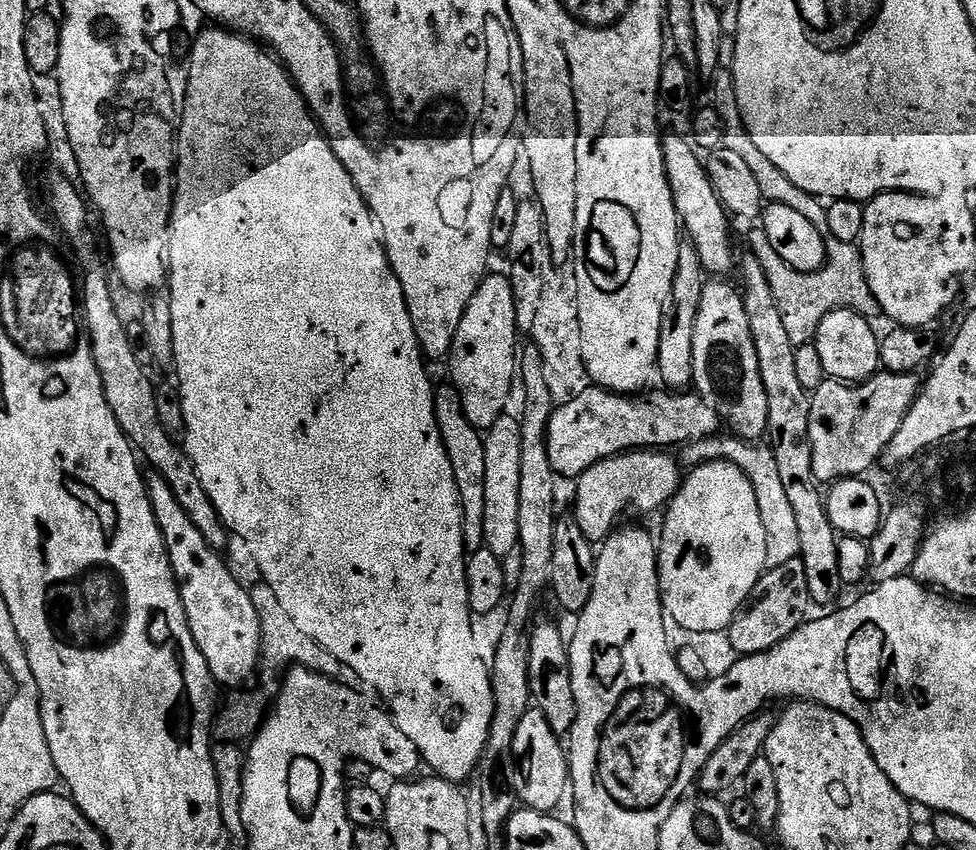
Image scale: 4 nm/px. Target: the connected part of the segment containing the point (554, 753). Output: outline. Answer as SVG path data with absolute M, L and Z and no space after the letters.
M532 706L528 709L522 722L518 725L516 741L513 750L516 753L517 794L519 803L525 809L545 814L555 813L556 807L563 802L564 796L570 792L570 773L568 771L568 753L561 737L546 722L539 708Z

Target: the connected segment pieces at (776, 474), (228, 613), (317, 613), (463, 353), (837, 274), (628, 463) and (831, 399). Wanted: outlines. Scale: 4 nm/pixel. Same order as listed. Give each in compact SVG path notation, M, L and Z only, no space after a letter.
M717 434L715 436L707 436L693 444L683 445L682 451L679 453L678 460L685 469L691 470L697 464L702 464L706 460L719 460L721 458L728 460L734 466L738 466L738 470L742 470L742 474L746 474L746 478L750 478L750 482L754 486L754 494L758 498L758 514L762 514L762 526L766 529L766 562L768 568L777 568L785 562L797 559L800 554L800 543L798 542L798 517L794 515L794 509L790 506L790 498L786 495L786 485L782 483L782 473L778 470L778 458L774 458L771 447L761 445L756 442L741 440L735 434Z
M149 475L146 483L154 518L168 551L176 585L180 587L190 634L202 658L206 658L213 681L220 686L236 688L251 678L260 662L259 618L249 589L236 581L235 574L224 565L220 557L223 555L202 538L194 522L190 522L190 514L178 506L174 490L170 490L162 477Z
M208 26L204 33L192 44L192 65L188 68L188 84L186 83L186 95L184 107L178 125L178 139L176 141L176 171L174 173L174 195L172 197L172 217L168 219L166 229L166 263L168 265L168 279L166 281L166 295L170 302L170 314L172 315L172 329L174 330L174 354L172 364L176 368L176 380L182 410L186 418L186 430L184 431L183 447L188 453L188 459L196 468L198 478L202 482L202 490L214 502L214 510L222 518L225 528L233 537L236 536L252 551L256 564L260 567L263 583L274 590L279 604L290 614L299 631L312 638L320 647L324 647L343 665L349 672L360 680L365 680L370 687L376 688L376 692L385 700L387 711L394 717L396 725L414 742L414 746L420 752L420 759L425 765L433 768L435 775L442 780L461 782L472 771L474 773L481 767L484 750L488 742L488 732L491 730L491 722L495 716L494 694L492 693L492 678L489 665L484 664L480 657L480 648L476 645L476 632L472 629L474 613L468 605L468 561L464 547L464 511L460 505L460 491L458 482L454 478L454 466L450 466L448 451L444 445L444 439L438 426L436 417L436 393L434 384L428 381L428 372L424 369L426 357L420 351L420 343L414 334L414 322L410 318L410 310L406 306L404 291L400 280L394 274L394 270L388 261L388 253L384 250L384 242L380 229L369 210L368 204L362 198L354 178L342 166L338 154L334 154L332 145L324 135L319 124L308 110L308 104L304 96L288 74L288 69L280 63L279 59L267 47L261 46L257 41L231 30L225 30L220 26Z
M489 275L483 282L480 283L480 288L474 294L472 304L470 306L466 306L466 310L464 311L464 323L458 330L454 345L454 357L456 356L456 377L454 377L454 383L457 390L460 391L464 397L464 413L466 414L466 418L470 418L470 422L479 426L481 429L487 430L492 428L494 426L494 422L498 422L498 418L505 415L507 408L504 407L507 406L508 399L510 399L512 396L512 384L514 388L514 381L518 376L518 348L515 348L515 346L512 345L512 335L517 335L517 332L518 329L515 322L515 306L513 304L511 294L511 282L503 275L502 277Z
M825 235L824 245L828 261L817 272L794 272L791 270L769 271L768 281L774 290L774 298L778 302L778 310L782 310L782 322L786 325L786 335L795 348L804 344L813 343L816 339L816 331L826 318L834 310L849 308L859 316L876 322L881 319L882 313L878 298L868 285L868 279L864 273L864 259L860 257L860 250L856 244L838 242L838 238Z
M633 450L590 466L577 479L574 515L582 534L599 545L612 535L621 523L620 515L632 507L636 512L656 512L667 509L682 483L682 468L675 455L664 450Z
M877 374L859 384L845 384L826 378L816 392L811 393L810 446L814 458L814 474L821 485L828 486L838 480L860 478L883 457L886 446L902 426L921 381L912 374Z

